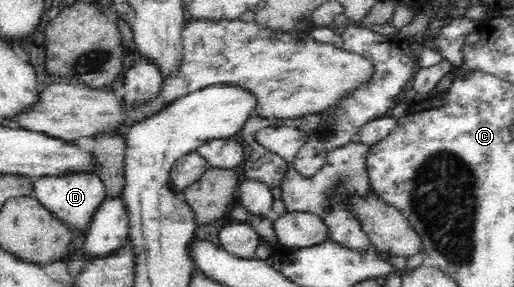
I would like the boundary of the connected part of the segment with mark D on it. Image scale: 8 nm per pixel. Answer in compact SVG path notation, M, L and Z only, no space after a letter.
M82 173L33 180L33 197L60 220L74 237L80 237L88 233L96 211L99 211L100 205L107 196L98 174Z

